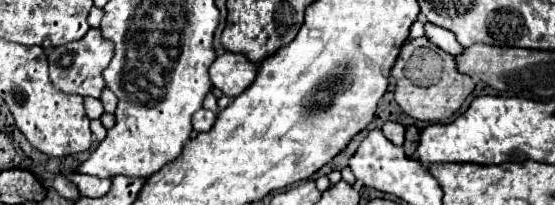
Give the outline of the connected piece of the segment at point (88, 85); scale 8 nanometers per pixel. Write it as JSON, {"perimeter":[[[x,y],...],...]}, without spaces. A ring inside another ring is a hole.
{"perimeter":[[[90,29],[80,41],[72,41],[72,43],[60,45],[50,51],[50,55],[48,55],[50,79],[56,89],[60,89],[68,95],[100,99],[100,95],[106,87],[106,83],[102,79],[102,71],[108,67],[112,55],[114,55],[114,45],[102,37],[100,29]]]}

